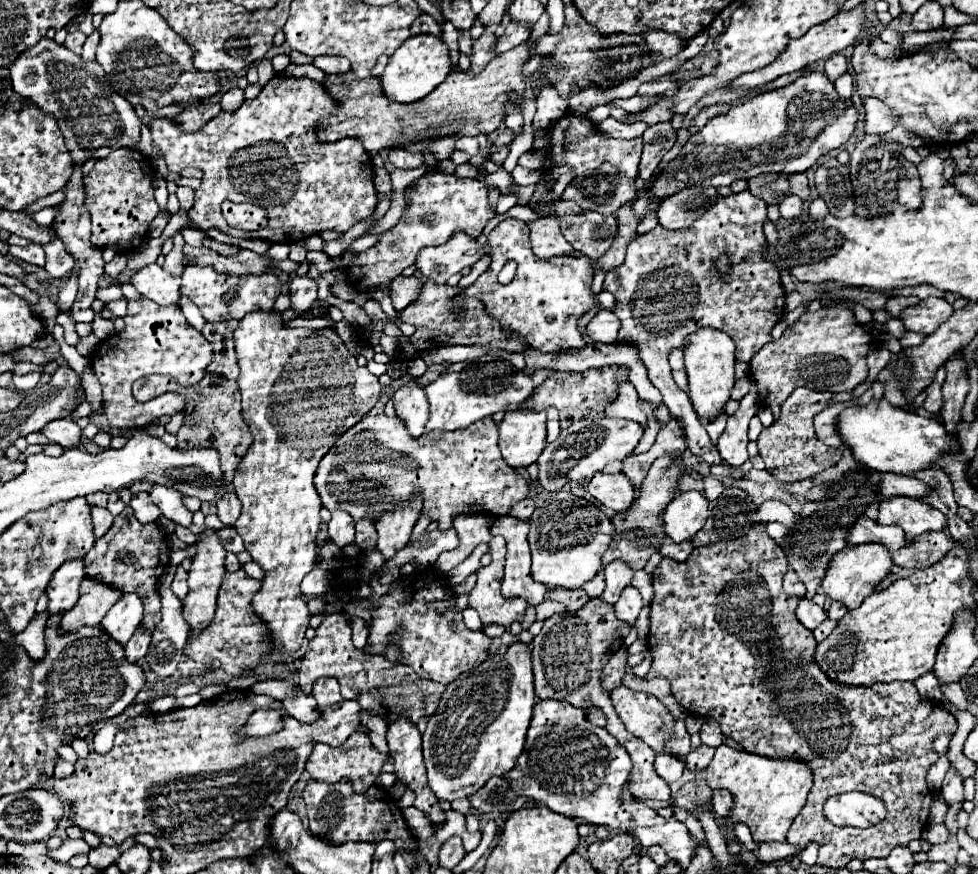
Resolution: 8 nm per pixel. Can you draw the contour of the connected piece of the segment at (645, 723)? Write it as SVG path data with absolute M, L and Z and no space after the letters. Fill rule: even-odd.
M620 685L610 691L610 699L630 733L640 737L656 753L666 753L664 741L670 737L674 719L656 697L648 693L636 693Z

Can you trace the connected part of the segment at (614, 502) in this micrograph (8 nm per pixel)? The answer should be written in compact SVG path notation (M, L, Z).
M596 473L588 483L588 491L616 513L626 511L634 501L634 487L624 473Z

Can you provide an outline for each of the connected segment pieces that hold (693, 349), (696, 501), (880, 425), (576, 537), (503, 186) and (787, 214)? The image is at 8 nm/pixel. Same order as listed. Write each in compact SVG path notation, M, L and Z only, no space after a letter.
M698 329L690 335L690 341L684 349L684 365L688 375L688 395L692 399L694 411L700 419L714 419L724 405L730 401L734 387L734 341L718 329Z
M700 491L678 493L662 515L666 535L676 543L692 539L706 523L706 517L708 517L708 499Z
M884 399L868 407L844 409L844 413L838 417L838 431L842 441L852 449L854 459L876 471L910 475L938 463L942 457L962 453L958 437L950 435L940 421L892 407Z
M556 491L546 499L540 499L536 511L530 517L530 533L528 541L532 545L532 577L534 581L540 581L548 587L566 587L566 589L578 589L586 581L594 579L598 571L602 569L602 553L608 549L610 541L614 539L614 525L612 519L594 503L580 499L572 495L570 491Z
M498 169L496 173L484 175L482 183L484 183L484 185L496 185L500 191L510 193L510 189L508 189L508 185L510 185L510 173L506 173L504 169Z
M788 195L782 203L780 203L780 215L784 219L798 219L804 213L804 201L796 195Z

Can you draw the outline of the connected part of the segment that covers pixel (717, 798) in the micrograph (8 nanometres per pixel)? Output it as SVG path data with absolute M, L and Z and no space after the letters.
M720 789L720 791L714 791L714 793L712 793L712 809L714 809L716 817L726 819L732 807L734 807L734 799L732 799L730 791Z

